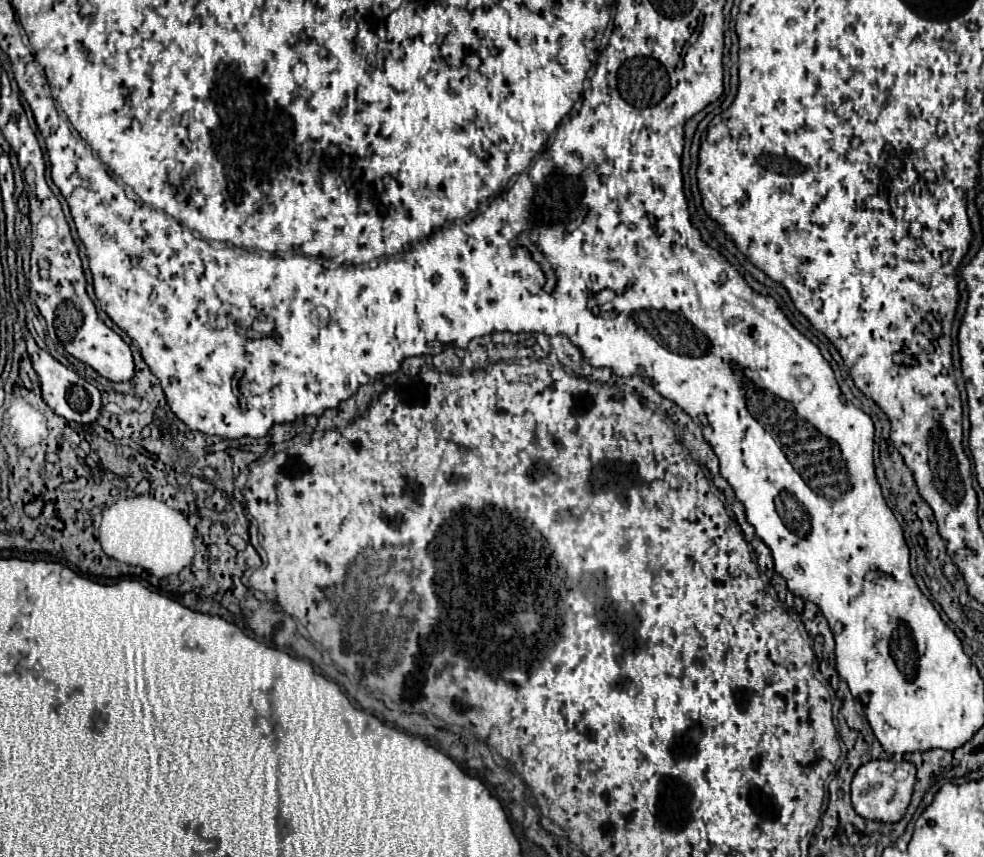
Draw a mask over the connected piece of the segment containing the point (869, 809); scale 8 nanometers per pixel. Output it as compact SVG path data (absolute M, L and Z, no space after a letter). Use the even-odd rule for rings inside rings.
M874 760L858 768L852 780L852 806L858 816L876 822L896 824L906 814L906 808L912 798L912 788L916 782L916 768L910 762L894 762L894 760ZM902 768L908 776L904 780L894 778L894 770Z

